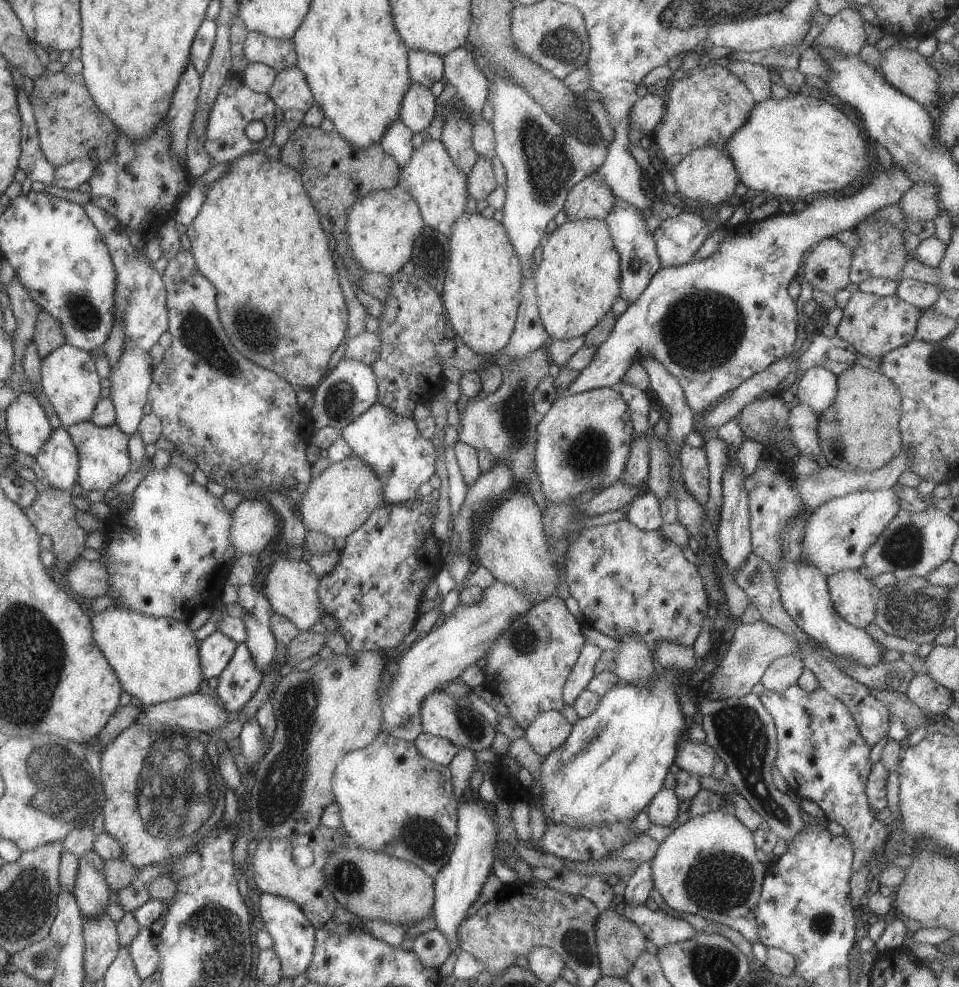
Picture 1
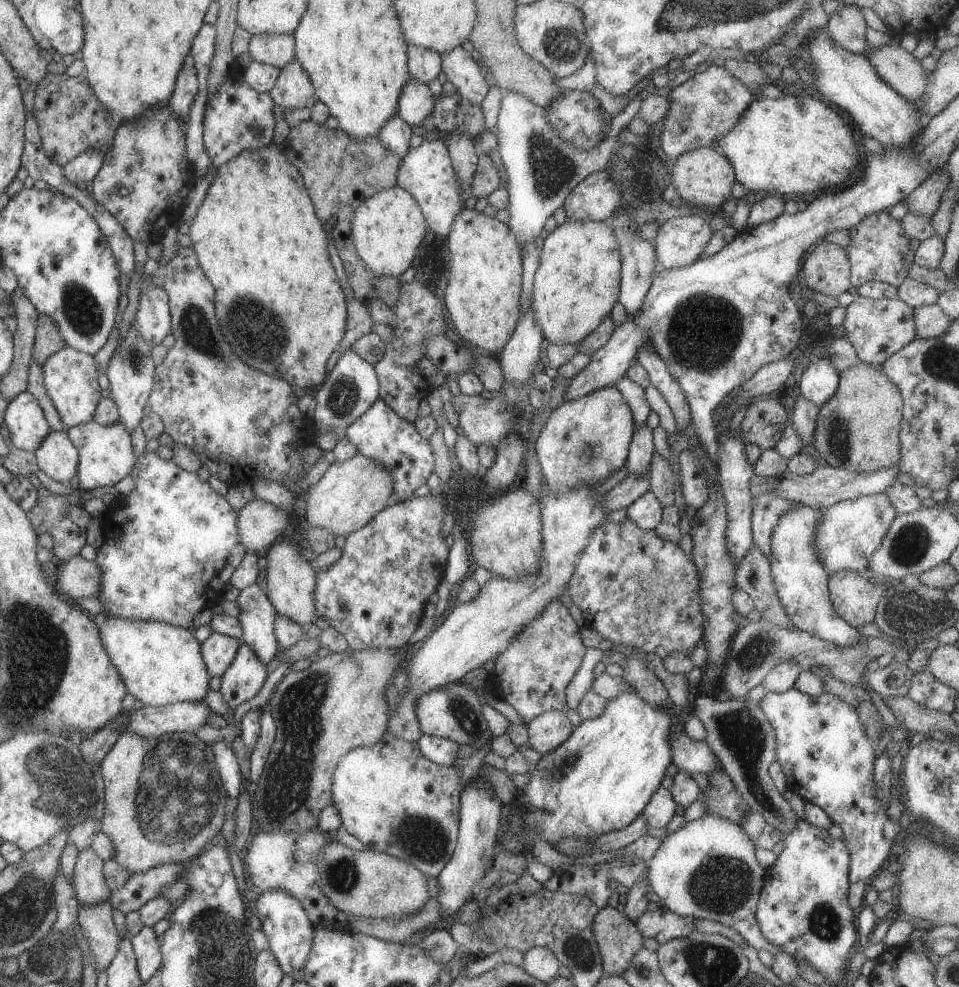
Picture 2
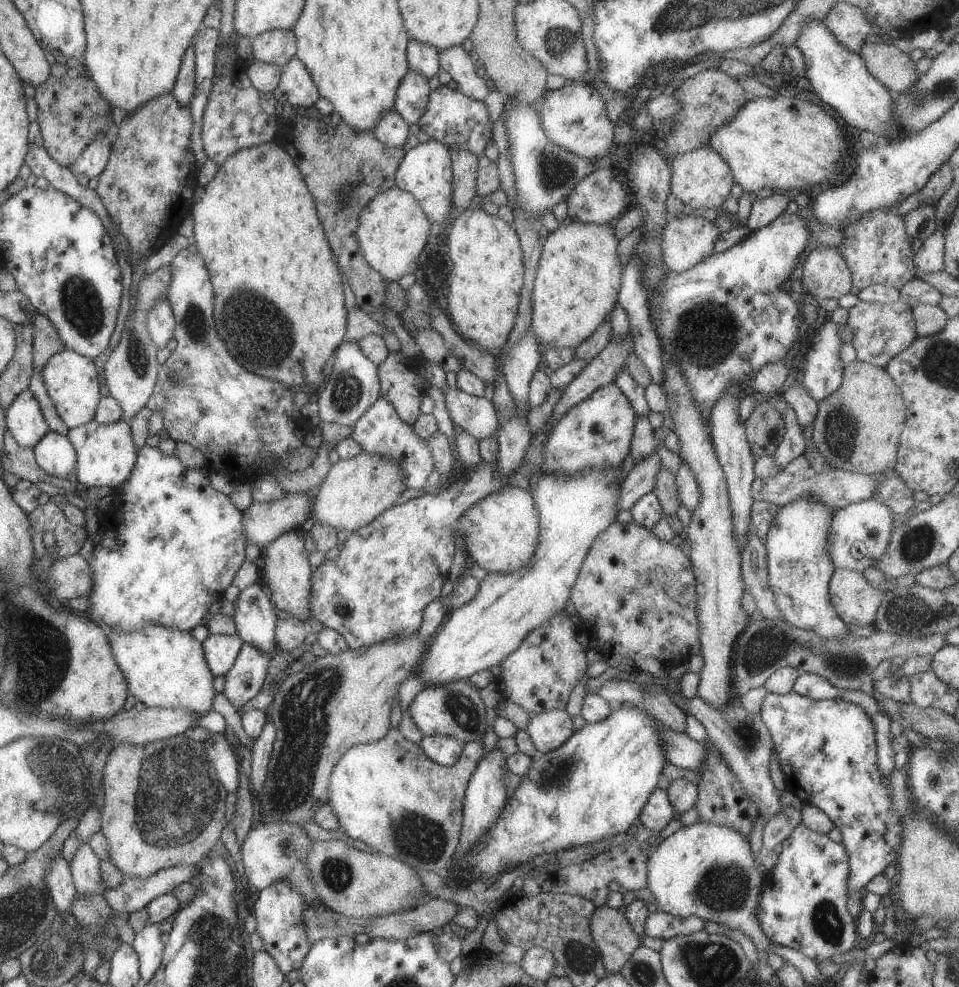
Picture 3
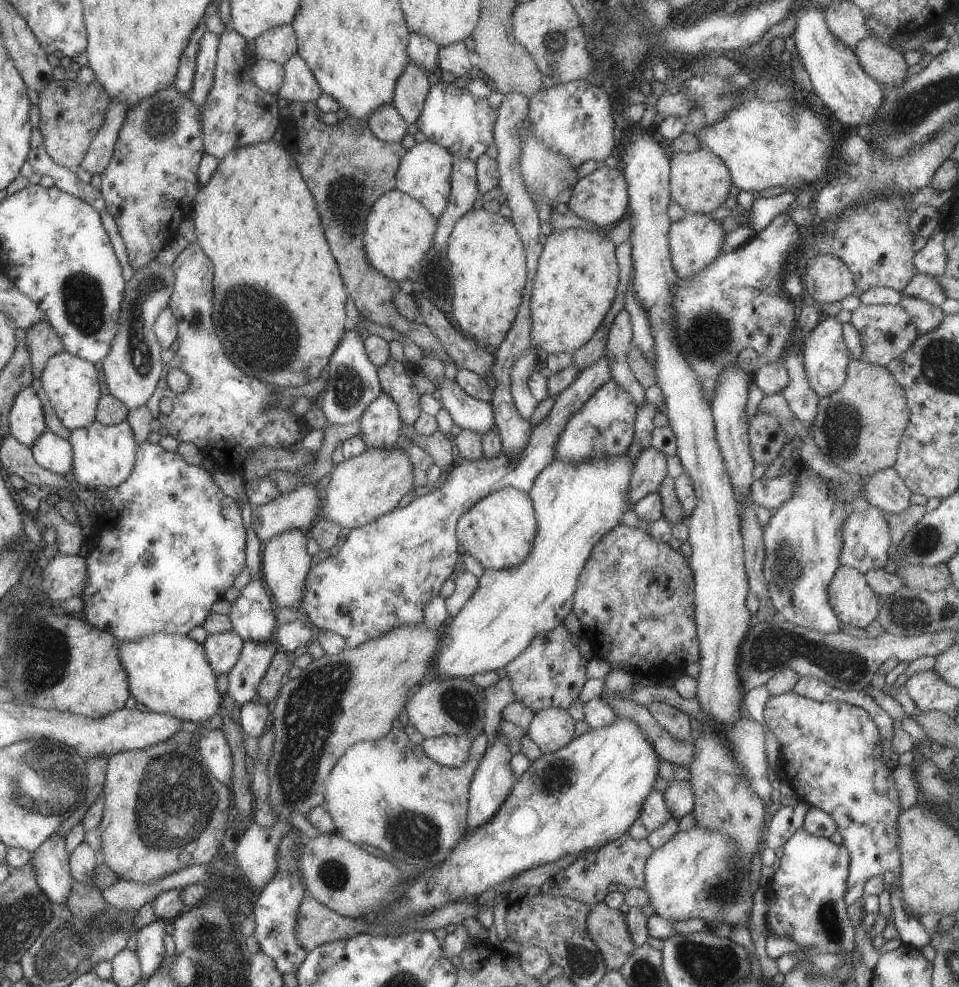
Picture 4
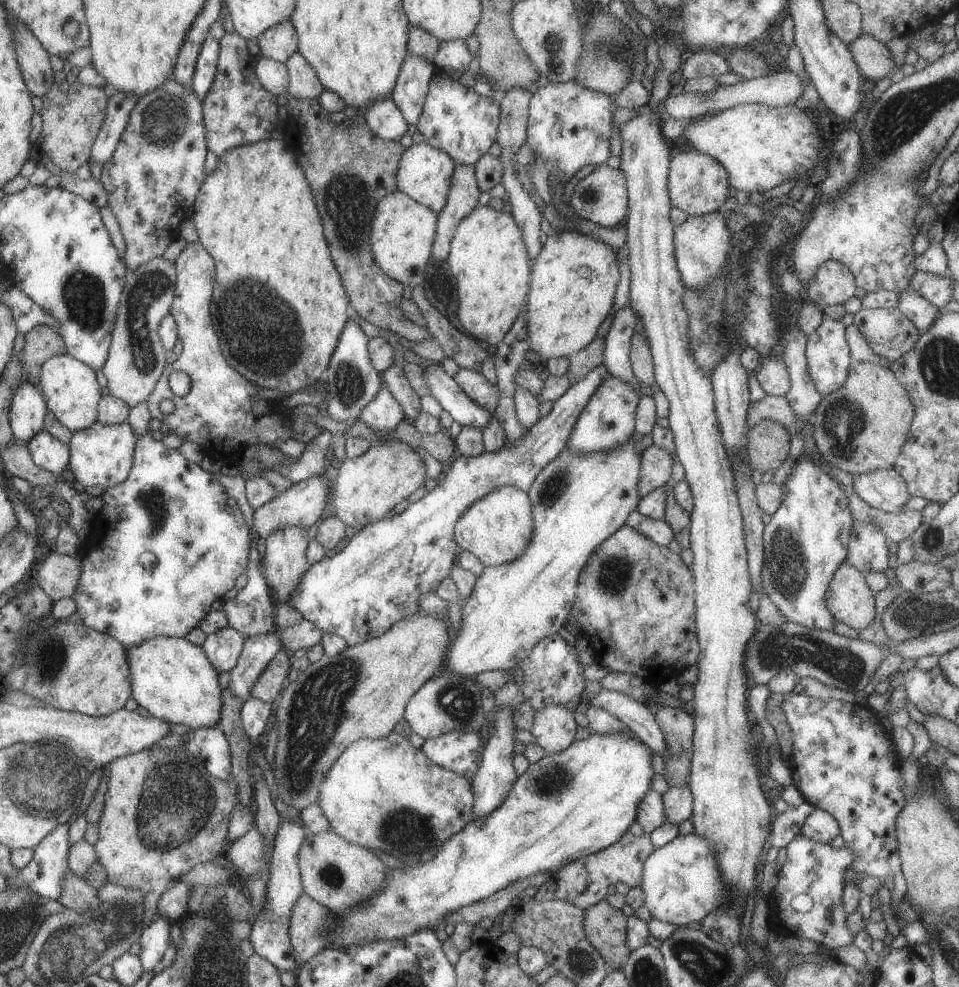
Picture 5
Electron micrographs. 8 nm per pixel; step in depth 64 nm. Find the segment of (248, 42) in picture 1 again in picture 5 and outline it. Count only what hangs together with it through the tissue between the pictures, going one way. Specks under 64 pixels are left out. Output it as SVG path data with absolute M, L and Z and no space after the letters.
M289 19L270 26L260 32L256 38L263 57L284 63L297 51L296 32Z

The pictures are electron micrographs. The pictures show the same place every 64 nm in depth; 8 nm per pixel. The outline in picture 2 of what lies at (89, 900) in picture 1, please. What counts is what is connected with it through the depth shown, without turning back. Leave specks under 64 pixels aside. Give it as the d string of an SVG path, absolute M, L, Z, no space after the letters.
M90 846L77 853L70 880L79 905L105 901L110 895L102 873L102 860Z

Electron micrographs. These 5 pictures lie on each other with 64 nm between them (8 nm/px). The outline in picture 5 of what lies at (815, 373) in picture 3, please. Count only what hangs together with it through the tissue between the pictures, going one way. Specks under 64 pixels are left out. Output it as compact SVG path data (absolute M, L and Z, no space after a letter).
M824 316L815 332L807 335L804 353L808 373L819 394L829 394L845 382L852 359L841 321Z

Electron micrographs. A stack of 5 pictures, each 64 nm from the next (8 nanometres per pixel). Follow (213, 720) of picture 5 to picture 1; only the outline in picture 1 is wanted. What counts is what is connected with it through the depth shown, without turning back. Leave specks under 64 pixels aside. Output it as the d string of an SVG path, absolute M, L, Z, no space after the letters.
M121 606L89 612L88 617L95 646L115 672L122 690L137 698L141 706L160 704L199 692L199 684L204 677L199 666L198 641L187 622L152 618Z

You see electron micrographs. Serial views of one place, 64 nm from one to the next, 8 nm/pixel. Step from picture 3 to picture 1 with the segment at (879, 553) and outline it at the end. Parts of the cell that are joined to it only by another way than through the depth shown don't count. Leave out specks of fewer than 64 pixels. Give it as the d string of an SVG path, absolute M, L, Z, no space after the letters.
M896 483L891 488L851 492L846 496L831 498L810 510L801 536L801 560L809 566L815 566L826 577L843 570L858 571L863 567L863 554L867 548L899 510L899 502L895 498L895 490L899 485Z

